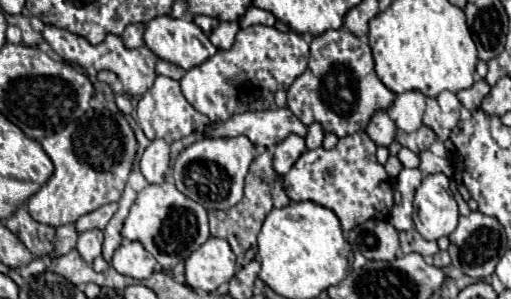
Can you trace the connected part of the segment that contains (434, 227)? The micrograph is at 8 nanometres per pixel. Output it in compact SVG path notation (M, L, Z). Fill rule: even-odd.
M443 173L427 175L413 199L413 223L427 241L451 235L457 227L459 207L451 195L449 179Z

